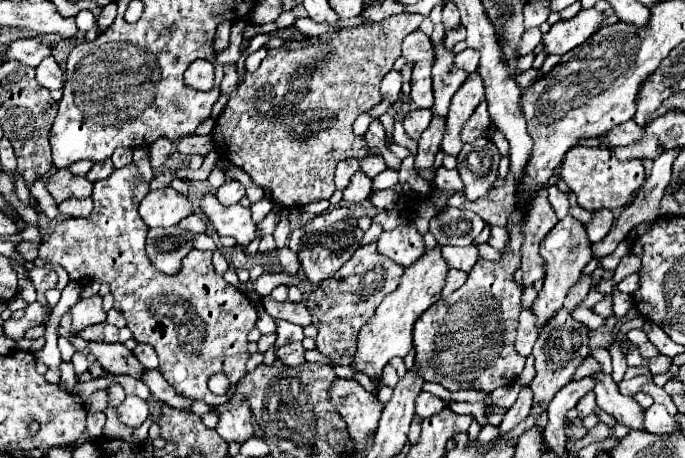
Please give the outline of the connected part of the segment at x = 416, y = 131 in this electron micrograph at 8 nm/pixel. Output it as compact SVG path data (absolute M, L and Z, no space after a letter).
M413 109L413 111L409 111L409 113L405 115L403 127L405 127L405 131L407 131L407 135L409 135L411 139L419 141L421 133L429 127L431 119L433 119L431 109Z

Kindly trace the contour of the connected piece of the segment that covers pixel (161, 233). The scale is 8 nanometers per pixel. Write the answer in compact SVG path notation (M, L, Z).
M157 227L147 233L147 257L163 273L175 275L181 259L193 249L193 233L183 227Z

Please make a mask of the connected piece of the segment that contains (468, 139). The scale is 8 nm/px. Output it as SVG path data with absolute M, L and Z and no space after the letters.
M481 101L479 107L475 109L473 117L465 123L465 127L463 127L463 131L461 131L461 139L463 139L465 143L473 143L477 137L487 137L487 139L491 139L491 137L489 137L491 131L493 131L493 123L491 123L489 113L487 113L487 103Z

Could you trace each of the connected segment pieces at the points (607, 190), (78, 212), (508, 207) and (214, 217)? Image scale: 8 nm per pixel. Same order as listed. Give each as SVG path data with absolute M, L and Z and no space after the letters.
M575 145L567 151L567 155L561 163L559 175L569 185L569 189L577 195L579 207L587 209L587 211L597 211L601 207L605 207L605 209L625 207L631 201L633 193L645 181L645 169L639 159L619 161L609 149L581 147L581 145Z
M67 199L59 203L59 211L69 217L89 217L93 211L93 199Z
M509 171L503 187L491 189L487 195L479 197L477 201L467 201L467 197L463 197L463 193L453 193L453 197L447 199L447 205L469 209L469 211L477 213L485 223L503 227L507 223L511 211L515 209L515 187L517 187L515 177Z
M205 195L201 209L219 235L235 237L241 247L247 247L257 237L257 225L251 219L249 207L225 207L215 195Z

